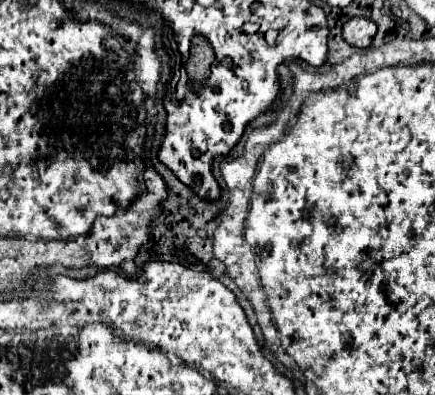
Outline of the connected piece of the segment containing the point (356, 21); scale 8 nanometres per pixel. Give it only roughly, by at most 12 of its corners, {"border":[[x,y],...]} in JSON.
{"border":[[364,17],[344,23],[342,35],[352,47],[366,49],[376,23]]}

